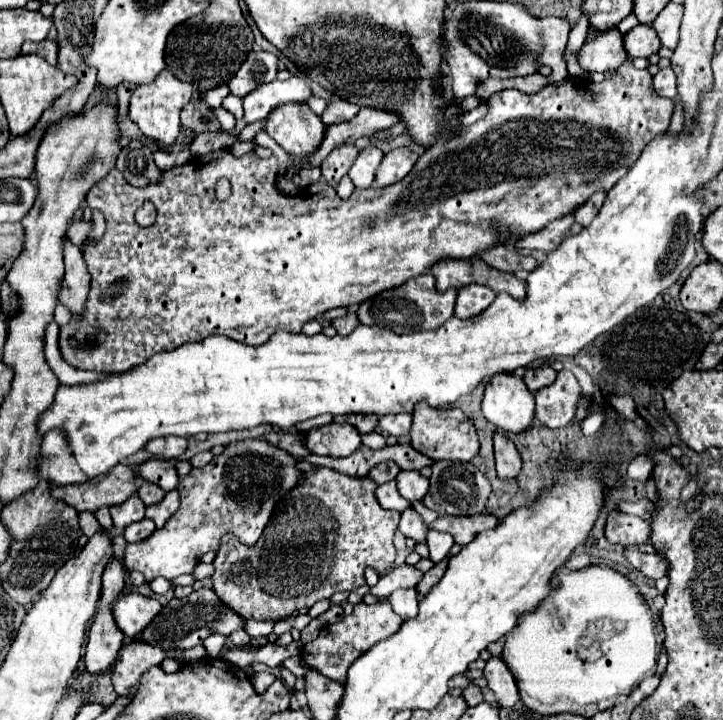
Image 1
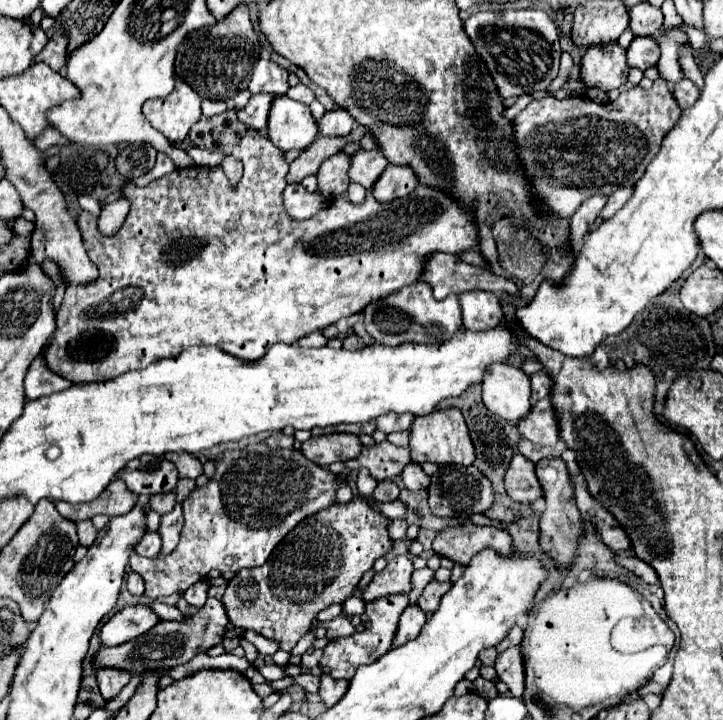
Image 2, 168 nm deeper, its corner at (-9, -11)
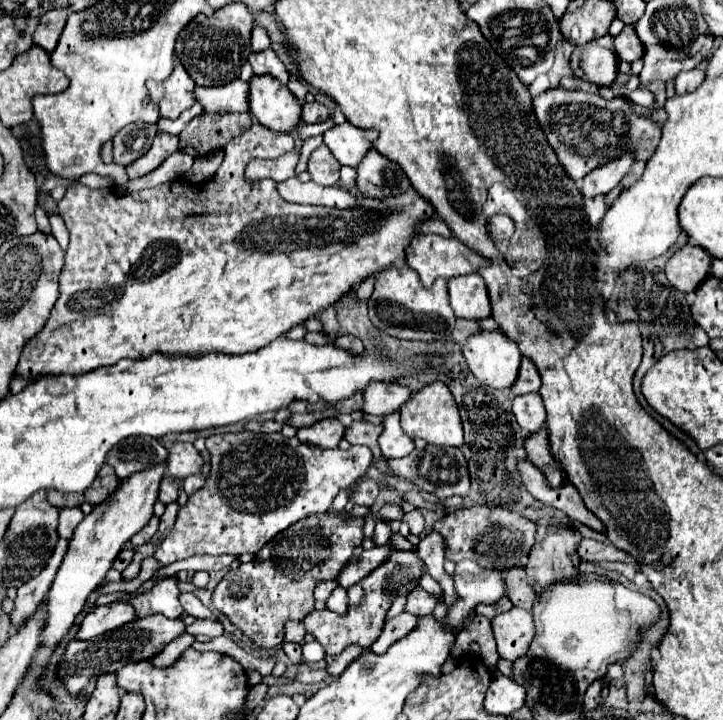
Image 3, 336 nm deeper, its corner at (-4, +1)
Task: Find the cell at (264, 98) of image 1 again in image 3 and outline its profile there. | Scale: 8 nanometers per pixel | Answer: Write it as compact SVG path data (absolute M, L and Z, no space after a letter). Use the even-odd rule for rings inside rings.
M235 80L225 86L195 88L195 98L203 104L205 112L249 112L247 82Z

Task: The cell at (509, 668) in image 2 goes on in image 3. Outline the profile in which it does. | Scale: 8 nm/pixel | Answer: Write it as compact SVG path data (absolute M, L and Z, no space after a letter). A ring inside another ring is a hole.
M511 608L509 612L495 616L491 624L499 656L509 662L519 660L527 652L535 634L533 616L527 610Z

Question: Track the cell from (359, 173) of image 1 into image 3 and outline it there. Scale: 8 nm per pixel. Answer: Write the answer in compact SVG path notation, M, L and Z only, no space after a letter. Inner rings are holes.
M343 122L343 124L337 124L331 130L327 130L323 134L323 138L325 138L323 142L329 146L331 154L337 158L339 164L355 168L363 160L363 156L371 150L371 146L377 138L377 132L363 130L349 122Z

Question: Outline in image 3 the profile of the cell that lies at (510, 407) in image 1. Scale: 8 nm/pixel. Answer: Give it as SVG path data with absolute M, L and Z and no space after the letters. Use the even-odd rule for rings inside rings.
M479 332L463 346L473 376L491 388L509 390L519 376L521 352L503 332Z

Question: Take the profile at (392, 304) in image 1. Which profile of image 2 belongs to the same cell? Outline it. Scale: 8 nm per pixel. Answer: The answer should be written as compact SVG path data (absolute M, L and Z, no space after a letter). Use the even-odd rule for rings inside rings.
M416 280L408 284L408 288L400 288L398 292L386 296L384 300L378 300L376 304L368 304L368 308L364 308L364 326L376 342L386 346L400 346L406 342L442 344L444 340L450 340L462 326L458 296L436 300L432 296L432 288L424 280Z

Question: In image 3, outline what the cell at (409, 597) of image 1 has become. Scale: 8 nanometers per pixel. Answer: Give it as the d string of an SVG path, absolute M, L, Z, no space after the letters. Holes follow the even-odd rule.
M401 612L399 616L387 620L387 624L385 624L381 636L379 636L379 640L371 646L371 652L383 654L393 642L397 642L399 638L407 636L415 628L415 624L417 624L417 616L411 616L409 612Z

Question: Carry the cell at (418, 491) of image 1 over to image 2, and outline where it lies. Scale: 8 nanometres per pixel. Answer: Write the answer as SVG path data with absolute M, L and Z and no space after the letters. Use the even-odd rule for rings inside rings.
M410 462L410 464L404 466L402 480L404 480L406 488L410 488L410 490L418 490L418 488L428 488L428 480L430 480L430 478L424 474L424 470L420 468L420 464Z

